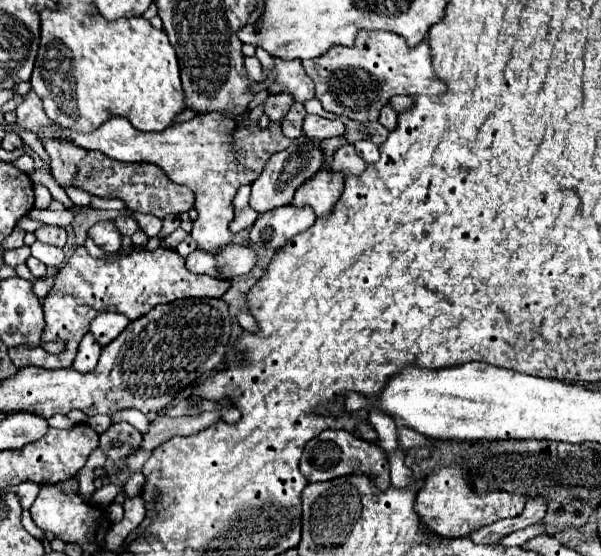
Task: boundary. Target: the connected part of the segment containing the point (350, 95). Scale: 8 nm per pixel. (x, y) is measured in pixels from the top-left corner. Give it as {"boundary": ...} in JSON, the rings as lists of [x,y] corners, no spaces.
{"boundary":[[[392,32],[362,34],[356,46],[332,46],[324,56],[302,60],[302,66],[314,80],[316,98],[322,102],[324,110],[358,122],[378,120],[380,110],[396,94],[440,96],[446,90],[444,82],[436,78],[432,68],[428,42],[422,40],[416,48],[410,48],[404,38]]]}

